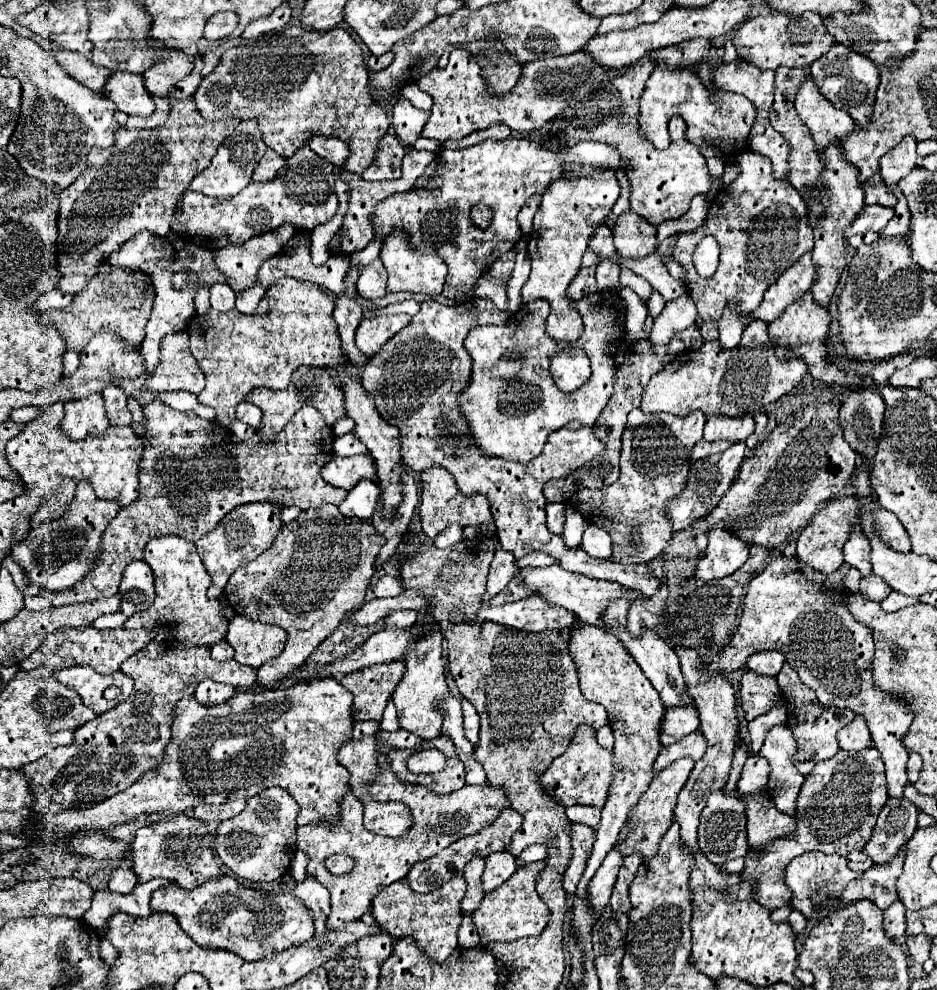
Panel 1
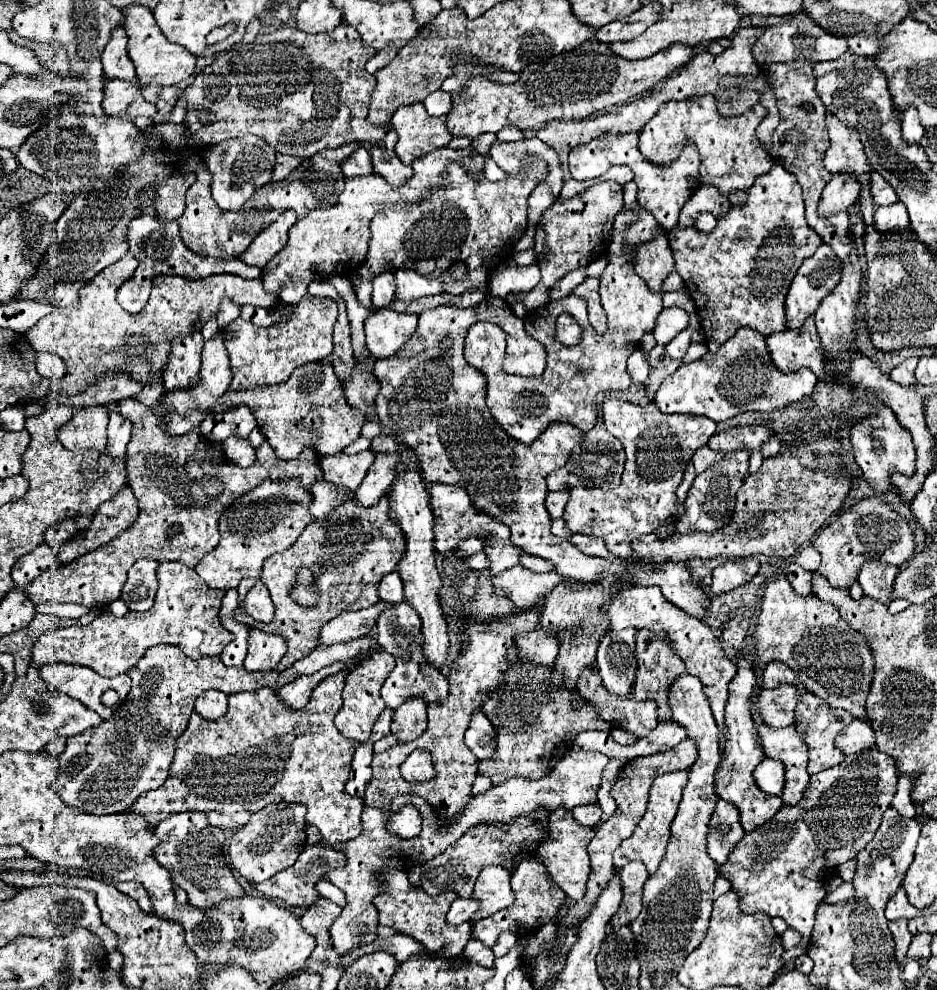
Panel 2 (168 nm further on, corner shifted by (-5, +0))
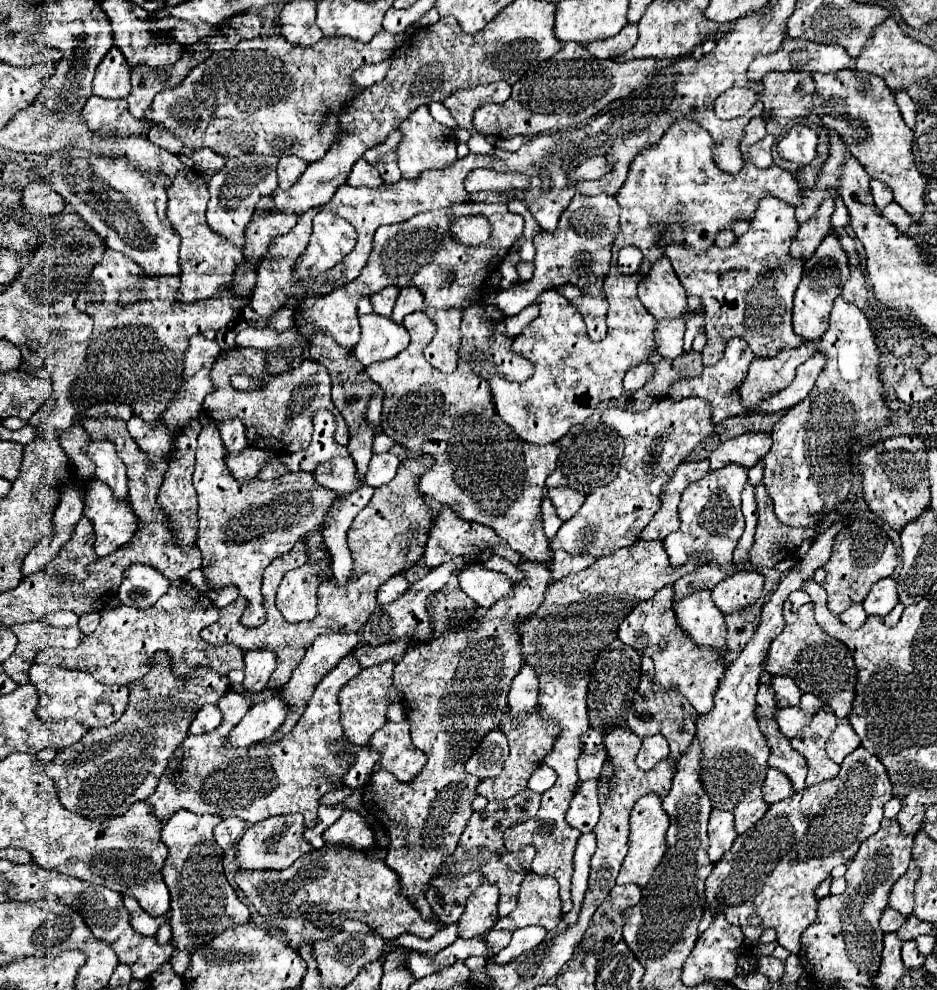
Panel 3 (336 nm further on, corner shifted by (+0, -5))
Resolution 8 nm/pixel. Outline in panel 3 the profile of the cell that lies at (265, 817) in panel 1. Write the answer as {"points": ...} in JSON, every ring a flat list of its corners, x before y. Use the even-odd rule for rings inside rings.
{"points":[[300,814,274,816,264,822,252,824,238,842,236,860,244,870,284,870,294,864,296,858,310,852,312,846,304,840,304,818]]}

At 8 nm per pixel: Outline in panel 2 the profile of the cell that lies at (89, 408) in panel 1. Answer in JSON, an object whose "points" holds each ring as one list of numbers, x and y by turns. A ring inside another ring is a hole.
{"points":[[95,405,85,407,81,411,73,411,71,421,61,427,61,443,65,449,83,451,83,449,97,449,105,451,107,447,107,407]]}

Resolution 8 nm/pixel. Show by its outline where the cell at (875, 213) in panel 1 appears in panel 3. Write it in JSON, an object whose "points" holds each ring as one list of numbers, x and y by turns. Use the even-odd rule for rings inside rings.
{"points":[[896,202,888,204,888,206,882,210,882,214,884,214,900,232,906,232,906,230,910,228,910,224,912,224,910,214,908,214,904,208,900,208]]}

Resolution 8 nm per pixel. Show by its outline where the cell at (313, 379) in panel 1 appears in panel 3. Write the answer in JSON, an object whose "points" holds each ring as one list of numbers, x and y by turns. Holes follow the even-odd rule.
{"points":[[230,348,222,352,214,366,212,366,212,382,214,382,214,392,206,396,204,400,204,412,212,420,230,420,230,418,240,418,246,426,246,438,248,446,256,448,270,448,274,454,290,454,298,452,310,446,312,440,312,416,318,408,332,410,336,416,338,428,336,428,336,442,346,446,348,444,348,428,344,424,342,414,334,408,332,398,330,398,330,380,328,372,324,366,316,364,314,360,304,360,298,368,280,372,276,376,270,376,262,388,256,390,236,390,230,382,234,374,248,374,256,380,264,378,266,372,266,354,256,348],[272,438,280,440,282,444,272,444]]}

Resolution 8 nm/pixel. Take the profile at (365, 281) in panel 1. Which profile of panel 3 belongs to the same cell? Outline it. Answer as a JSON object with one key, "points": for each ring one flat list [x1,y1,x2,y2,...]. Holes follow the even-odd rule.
{"points":[[388,286,384,290,380,290,378,294,374,294,370,300,374,304,374,312,380,316,390,316,394,302,398,298,398,288,396,286]]}

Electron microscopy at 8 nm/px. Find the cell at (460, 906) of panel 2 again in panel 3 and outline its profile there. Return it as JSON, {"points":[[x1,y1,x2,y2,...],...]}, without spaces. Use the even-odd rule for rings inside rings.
{"points":[[450,924,450,926,444,926,446,930,440,930,432,936,432,956,436,952,440,952,442,948,446,948,448,944,452,944,458,936,456,936,456,924]]}

